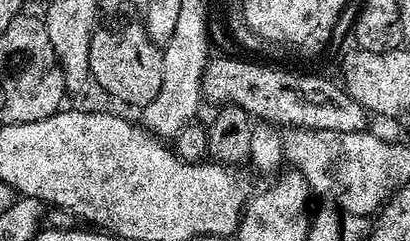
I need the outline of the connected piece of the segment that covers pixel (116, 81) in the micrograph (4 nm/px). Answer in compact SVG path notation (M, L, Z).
M141 20L102 28L95 28L90 34L88 63L92 81L104 92L111 93L116 100L123 101L126 105L141 107L152 103L162 82L162 49L159 42L146 34L146 26Z

